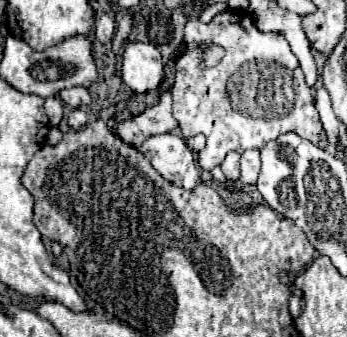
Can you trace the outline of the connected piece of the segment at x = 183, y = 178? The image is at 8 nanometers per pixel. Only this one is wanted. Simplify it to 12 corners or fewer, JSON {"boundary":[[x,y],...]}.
{"boundary":[[149,136],[135,146],[169,182],[191,190],[199,166],[185,140]]}

